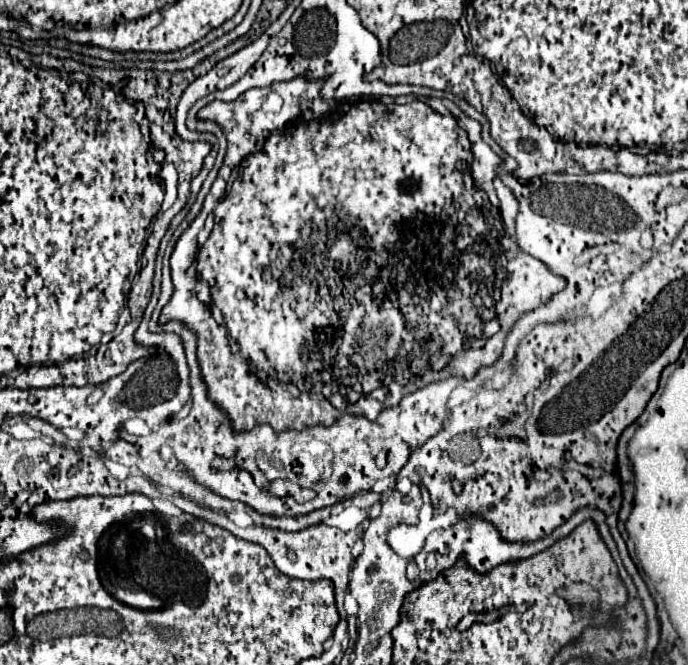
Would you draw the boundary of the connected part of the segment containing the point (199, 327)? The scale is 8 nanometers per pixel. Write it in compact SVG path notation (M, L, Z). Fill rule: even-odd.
M299 76L296 77L288 82L278 82L273 83L270 87L264 87L264 89L250 89L250 91L246 91L242 97L238 97L238 101L232 101L232 103L226 103L226 101L212 101L210 105L206 105L204 109L200 109L198 111L198 119L204 119L204 121L214 121L214 123L218 123L220 127L222 127L222 131L224 131L224 135L226 135L226 139L228 139L228 151L226 151L226 157L224 157L224 165L220 167L220 171L218 171L218 177L216 177L216 181L214 181L214 185L212 185L212 189L210 189L210 193L206 195L206 201L204 201L204 207L200 209L200 215L196 215L196 219L190 223L190 227L178 237L178 241L176 241L176 245L174 245L174 251L172 251L172 257L170 257L170 267L172 267L172 283L174 283L174 293L172 293L172 297L170 297L170 301L164 305L164 309L162 309L162 315L160 315L160 325L164 325L164 323L168 323L168 321L180 321L180 323L184 323L184 325L188 325L194 333L196 333L196 337L198 337L198 347L196 347L196 355L198 355L198 363L200 363L200 373L202 373L202 379L204 379L204 383L206 383L206 387L208 387L208 397L210 397L210 401L214 403L214 405L218 405L220 407L220 411L224 411L226 413L226 417L230 419L230 423L232 423L232 429L234 429L234 433L238 433L240 429L242 431L250 431L250 429L254 429L256 425L262 425L262 423L266 423L266 425L270 425L276 433L282 433L282 431L302 431L302 429L308 429L308 427L316 427L316 425L324 425L324 427L330 427L330 425L334 425L340 417L342 417L342 411L338 411L338 409L334 409L326 399L330 399L332 397L332 391L336 391L338 387L346 387L346 385L350 385L350 383L346 383L346 379L354 379L354 383L352 383L352 387L356 385L356 383L360 383L360 387L362 387L362 391L364 393L370 393L370 391L374 391L374 393L370 393L370 395L362 395L360 397L360 401L358 403L354 403L354 405L350 405L348 409L346 409L346 413L350 413L350 415L362 415L362 417L366 417L366 419L370 419L370 421L374 421L380 413L382 413L382 409L384 409L384 397L386 397L386 389L378 389L378 387L388 387L390 383L400 383L400 385L406 385L408 381L410 381L410 363L406 361L406 357L402 357L402 355L418 355L420 359L424 359L424 355L426 357L430 357L430 359L438 359L442 353L448 353L448 355L456 355L458 351L462 351L462 345L464 345L464 339L468 341L470 337L482 337L484 335L484 325L488 323L488 321L492 321L494 317L496 317L496 311L498 311L498 319L500 319L500 325L502 325L502 329L496 333L496 335L492 335L490 337L490 341L486 343L486 347L482 347L482 349L470 349L470 351L464 351L464 353L460 353L460 355L456 355L454 359L452 359L452 363L446 367L446 369L458 369L458 371L452 371L452 375L460 375L460 377L464 377L464 379L470 379L470 377L474 377L476 375L476 371L480 369L480 367L486 367L486 365L492 365L500 355L498 353L502 353L502 349L504 349L504 341L506 341L506 335L510 333L510 329L514 327L514 323L524 315L524 313L528 313L528 311L532 311L532 309L536 309L536 307L540 307L540 305L544 305L544 303L548 303L550 299L552 299L552 295L556 295L556 293L560 293L564 287L566 287L566 279L564 277L560 277L560 275L556 275L556 273L552 273L550 269L548 269L548 265L544 265L540 259L536 259L536 257L532 257L532 255L528 255L528 253L524 253L524 251L520 251L520 247L518 247L518 243L516 243L516 235L508 235L506 231L514 231L514 221L516 221L516 215L518 215L518 199L514 197L514 193L498 179L498 167L502 165L502 161L500 161L500 157L482 141L482 137L480 137L480 131L482 131L482 127L480 127L480 123L478 121L474 121L474 119L470 119L470 117L466 117L464 113L462 113L462 109L458 109L458 105L454 105L452 101L448 101L448 99L442 99L442 103L446 105L446 109L450 109L450 113L454 115L454 117L458 117L458 121L452 117L452 115L440 115L440 113L436 113L430 105L426 105L424 101L412 101L412 103L406 103L406 105L396 105L396 103L390 103L390 105L386 105L386 103L380 103L380 101L356 101L356 103L340 103L340 105L336 105L334 109L330 109L328 113L324 113L324 115L320 115L320 117L316 117L316 119L310 119L310 121L296 121L296 119L300 119L302 115L304 115L304 109L302 107L298 107L298 105L302 105L302 97L298 97L298 91L296 89L292 89L290 91L290 86L295 85L302 85L305 88L302 97L307 98L309 101L314 102L321 101L321 97L319 95L321 88L324 85L324 80L319 79L317 81L309 81L306 77ZM234 167L238 167L238 175L236 175L236 179L232 181L232 185L230 185L230 189L226 191L226 179L230 177L230 171L234 169ZM482 189L494 189L496 191L496 195L498 195L498 199L500 199L500 211L502 211L502 219L504 219L504 223L500 223L500 219L496 219L494 215L488 215L488 195L482 191ZM212 209L214 209L214 227L212 227L212 233L210 233L210 237L206 239L206 243L200 247L200 251L198 251L198 241L196 241L196 235L198 235L198 231L204 227L204 219L208 217L208 213L212 213ZM458 215L464 215L464 221L460 223L460 217ZM194 259L196 259L196 273L198 273L198 279L202 279L202 281L206 281L208 285L210 285L210 303L214 305L214 307L218 307L220 311L222 311L222 317L224 317L224 327L228 329L228 335L230 335L230 339L234 339L238 345L240 345L240 355L250 363L250 367L254 369L254 371L262 371L262 373L270 373L272 377L276 377L276 379L284 379L284 381L290 381L290 383L294 383L302 393L308 393L308 391L312 391L312 393L320 393L320 395L324 395L326 399L314 399L314 397L310 397L310 395L300 395L298 399L296 397L292 397L292 395L286 395L286 393L282 393L282 387L276 383L276 393L272 393L272 389L268 387L268 381L260 381L258 377L252 377L250 373L252 373L252 369L246 365L246 361L242 361L242 357L240 355L230 355L230 345L228 345L228 337L226 337L226 329L222 329L222 325L218 325L212 317L210 317L210 311L208 311L208 307L204 305L204 303L200 303L198 299L196 299L196 295L194 295L194 283L196 281L190 281L188 277L186 277L186 271L192 267L192 263L194 263ZM408 313L416 313L416 321L414 323L410 323L410 319L408 319Z

